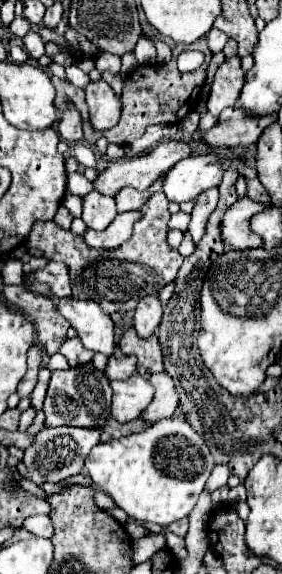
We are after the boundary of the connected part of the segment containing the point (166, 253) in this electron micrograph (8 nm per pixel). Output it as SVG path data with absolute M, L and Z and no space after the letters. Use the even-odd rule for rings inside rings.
M154 193L140 211L142 219L134 225L134 235L116 249L92 249L86 245L82 235L74 235L70 229L66 231L54 221L40 221L32 225L32 233L26 243L28 247L42 249L46 259L66 263L74 289L102 289L104 313L126 313L136 309L136 295L140 301L140 297L160 291L176 277L182 265L180 253L170 249L166 241L166 227L170 219L166 195Z

